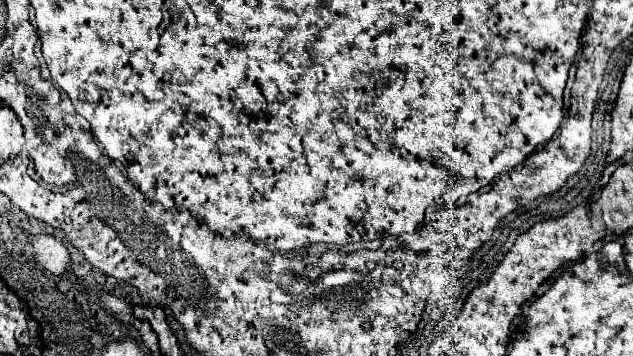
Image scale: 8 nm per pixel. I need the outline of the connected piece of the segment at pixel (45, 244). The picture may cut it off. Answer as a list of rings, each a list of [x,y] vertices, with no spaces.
[[[27,233],[27,237],[33,247],[35,261],[39,265],[43,265],[49,273],[53,273],[57,277],[71,273],[71,255],[59,237],[43,235],[43,233],[39,233],[39,235]]]

